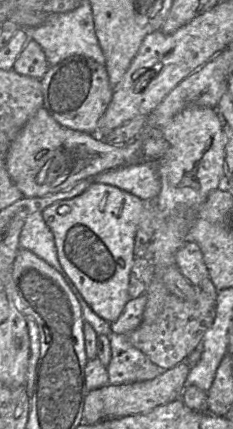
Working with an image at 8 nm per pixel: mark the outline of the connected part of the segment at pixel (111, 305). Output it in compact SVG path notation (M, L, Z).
M91 183L82 194L55 202L42 215L54 235L62 268L92 310L105 321L115 322L130 300L128 288L137 229L142 225L155 231L165 221L154 201L144 201L115 186Z

